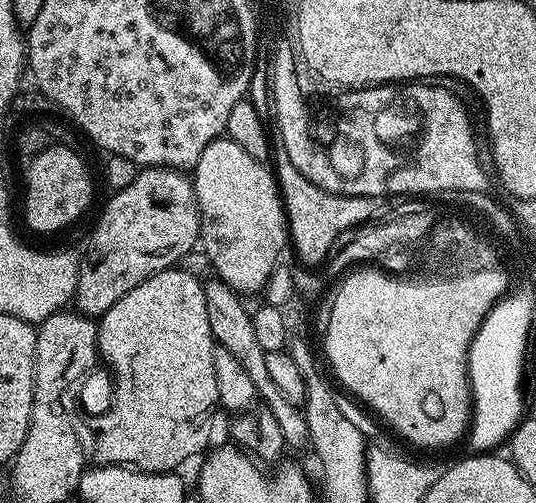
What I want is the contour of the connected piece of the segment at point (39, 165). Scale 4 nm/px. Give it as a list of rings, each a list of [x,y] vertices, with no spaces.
[[[51,143],[40,155],[29,158],[26,169],[26,225],[38,233],[66,229],[94,197],[94,185],[86,165],[70,149]]]

